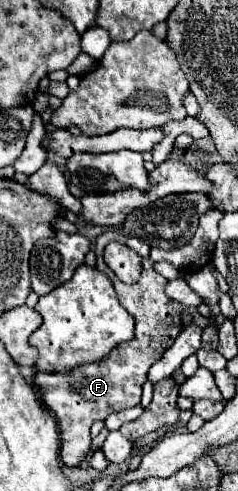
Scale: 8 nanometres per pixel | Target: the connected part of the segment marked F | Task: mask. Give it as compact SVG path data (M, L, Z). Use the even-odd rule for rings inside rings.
M109 229L97 237L95 255L97 255L97 269L105 271L111 277L121 305L135 319L135 337L133 337L133 341L117 345L105 359L101 359L97 363L87 363L77 369L67 369L65 373L47 373L47 371L33 369L35 393L41 399L41 403L57 419L57 427L61 433L61 461L67 467L77 467L79 461L89 451L89 447L91 447L89 429L95 421L107 419L107 415L111 415L115 411L123 411L123 409L129 409L129 407L135 407L141 403L141 389L147 379L149 367L161 359L163 351L173 345L175 337L185 327L181 321L181 315L189 313L193 317L193 323L199 325L201 329L205 329L209 325L209 321L205 321L205 317L199 315L197 307L185 307L165 295L165 287L169 281L153 269L153 261L149 259L149 245L145 245L145 241L141 241L141 237L133 237L133 233L121 233L121 229ZM109 241L121 241L143 257L143 273L139 277L139 283L125 285L105 265L103 247Z

